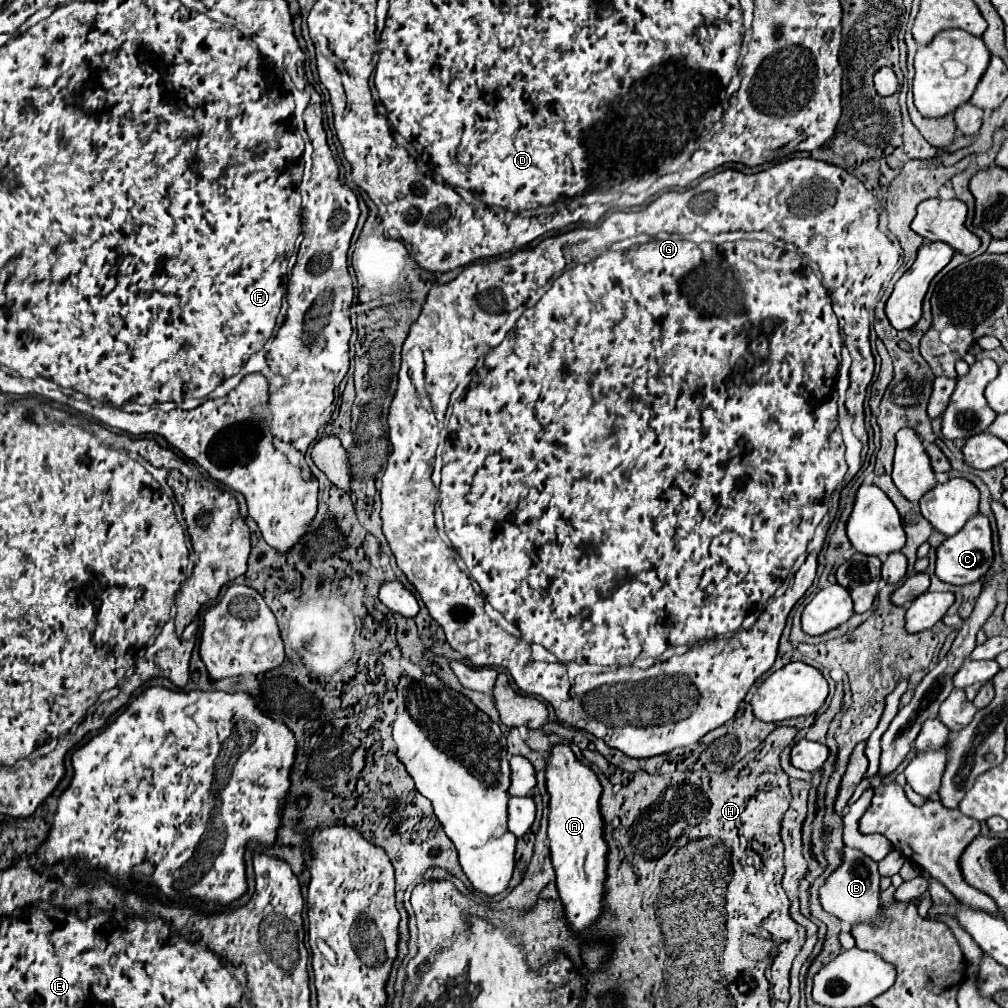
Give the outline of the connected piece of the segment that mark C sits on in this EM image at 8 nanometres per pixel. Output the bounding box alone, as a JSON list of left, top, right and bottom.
[936,515,994,585]

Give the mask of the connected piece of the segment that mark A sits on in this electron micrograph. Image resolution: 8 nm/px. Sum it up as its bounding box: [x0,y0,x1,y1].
[546,745,608,933]

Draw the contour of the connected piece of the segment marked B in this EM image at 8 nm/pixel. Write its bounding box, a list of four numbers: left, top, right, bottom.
[818,847,880,925]

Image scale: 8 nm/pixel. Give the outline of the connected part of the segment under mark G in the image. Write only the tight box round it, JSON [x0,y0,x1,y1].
[380,157,898,759]

